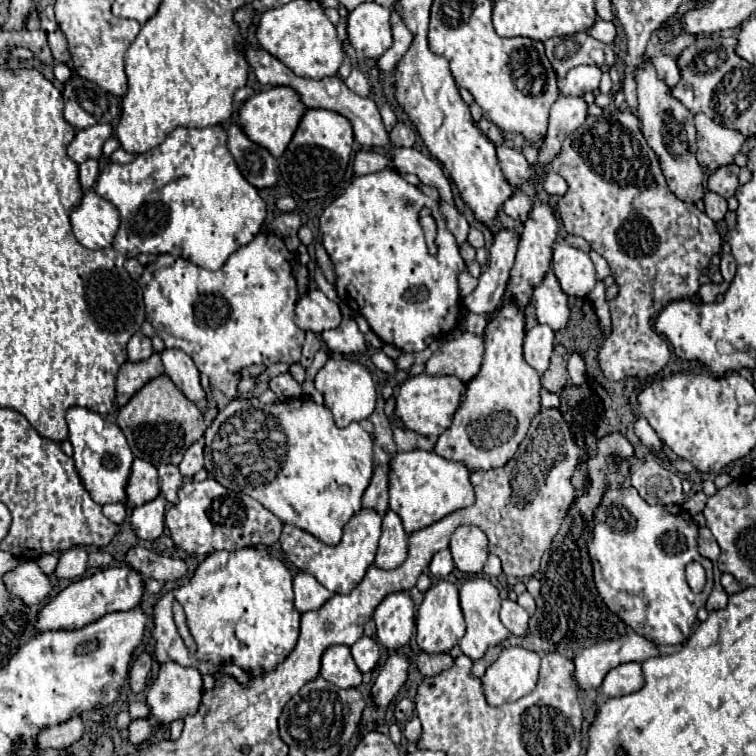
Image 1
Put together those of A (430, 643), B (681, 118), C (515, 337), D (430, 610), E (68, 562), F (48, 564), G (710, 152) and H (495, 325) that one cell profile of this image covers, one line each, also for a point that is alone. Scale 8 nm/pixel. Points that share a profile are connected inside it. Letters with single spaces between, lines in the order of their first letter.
A D
B
C H
E
F
G

